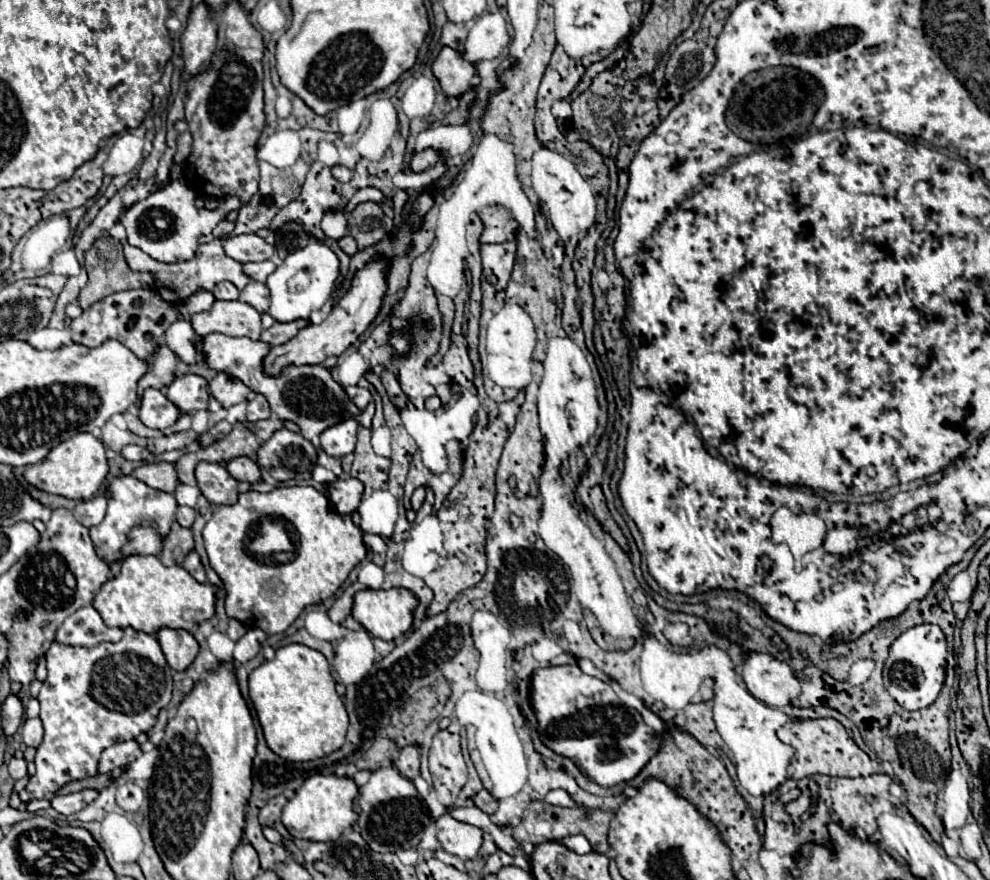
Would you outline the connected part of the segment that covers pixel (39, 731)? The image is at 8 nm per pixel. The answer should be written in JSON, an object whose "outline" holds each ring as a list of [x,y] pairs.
{"outline":[[[27,718],[21,726],[21,736],[27,746],[37,748],[43,742],[43,724],[41,718]]]}

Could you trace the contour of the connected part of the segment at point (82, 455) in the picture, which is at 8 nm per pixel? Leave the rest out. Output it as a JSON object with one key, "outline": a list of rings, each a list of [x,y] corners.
{"outline":[[[79,432],[63,440],[55,448],[51,448],[51,452],[41,462],[27,466],[23,478],[31,486],[49,494],[65,496],[71,500],[89,500],[103,486],[107,472],[109,472],[109,466],[107,466],[103,442],[91,432]]]}

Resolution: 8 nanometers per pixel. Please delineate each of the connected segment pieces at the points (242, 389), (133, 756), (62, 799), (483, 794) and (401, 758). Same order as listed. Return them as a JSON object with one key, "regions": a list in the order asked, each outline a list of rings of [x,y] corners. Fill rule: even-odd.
{"regions":[[[[219,372],[211,382],[209,382],[209,392],[211,396],[215,396],[223,408],[229,408],[233,404],[239,404],[239,402],[245,402],[249,398],[249,388],[237,380],[237,378],[231,378],[229,374],[225,372]]],[[[127,740],[127,742],[117,742],[113,744],[111,748],[107,748],[101,756],[101,762],[99,762],[99,772],[105,774],[105,772],[111,772],[115,768],[121,768],[121,766],[127,766],[131,764],[133,760],[137,760],[141,756],[141,746],[135,742],[135,740]]],[[[81,790],[81,792],[75,792],[75,794],[67,794],[67,796],[55,796],[51,800],[51,806],[59,812],[59,814],[75,814],[79,810],[83,810],[85,806],[89,806],[95,798],[99,796],[97,790]]],[[[479,790],[473,796],[473,802],[477,808],[481,808],[485,814],[493,814],[497,810],[497,800],[487,792],[487,790]]],[[[403,746],[395,760],[393,760],[393,766],[407,778],[417,778],[419,776],[419,752],[415,746]]]]}

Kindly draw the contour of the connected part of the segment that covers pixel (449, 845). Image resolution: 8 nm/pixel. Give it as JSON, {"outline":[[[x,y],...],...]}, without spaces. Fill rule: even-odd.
{"outline":[[[449,812],[437,820],[437,838],[445,852],[463,860],[473,860],[481,848],[483,830],[455,820]]]}

